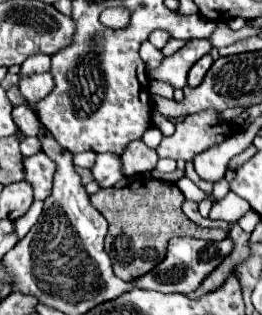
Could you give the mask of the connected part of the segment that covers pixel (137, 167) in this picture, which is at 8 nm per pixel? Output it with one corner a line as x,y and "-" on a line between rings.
134,141
122,155
122,173
134,177
134,173
148,173
156,167
159,157
144,141

